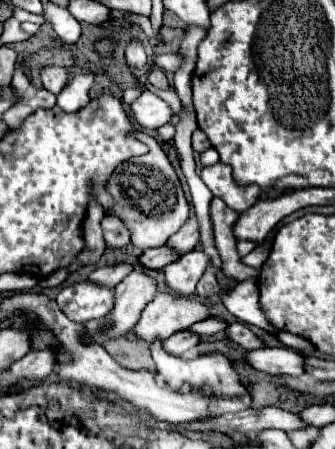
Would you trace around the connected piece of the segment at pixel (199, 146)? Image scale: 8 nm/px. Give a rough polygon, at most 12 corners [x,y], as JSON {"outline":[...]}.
{"outline":[[203,130],[193,132],[195,152],[201,154],[211,148]]}

